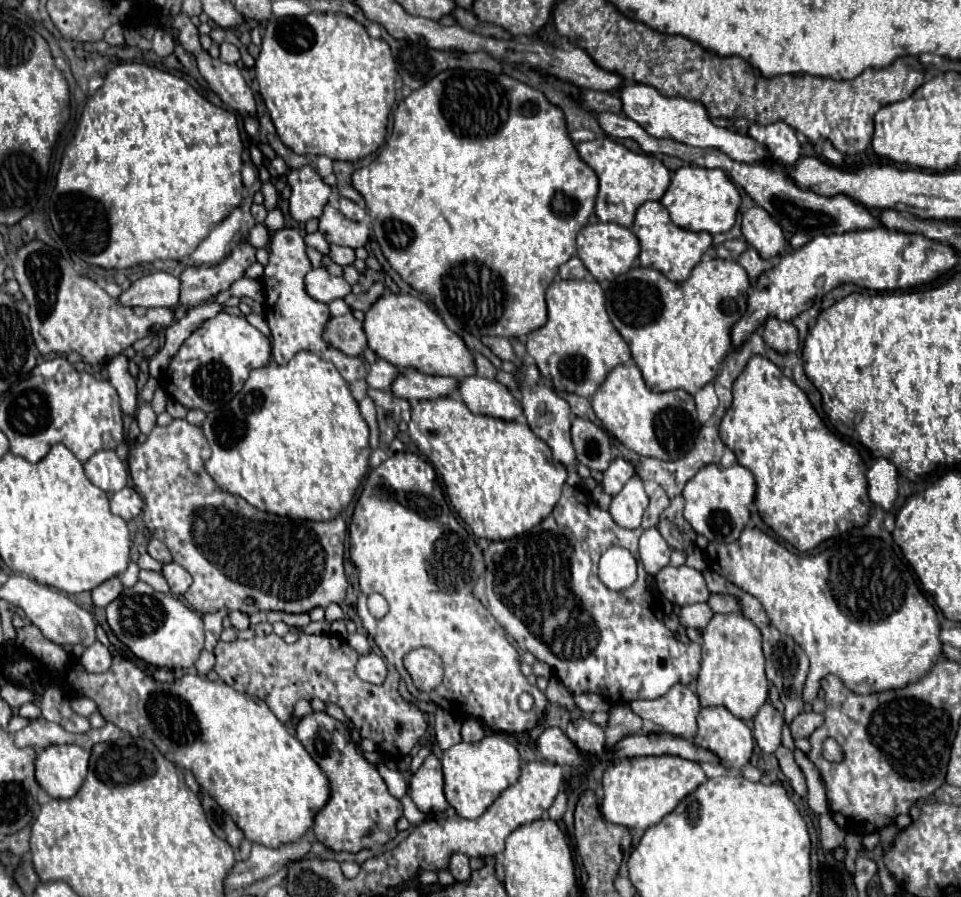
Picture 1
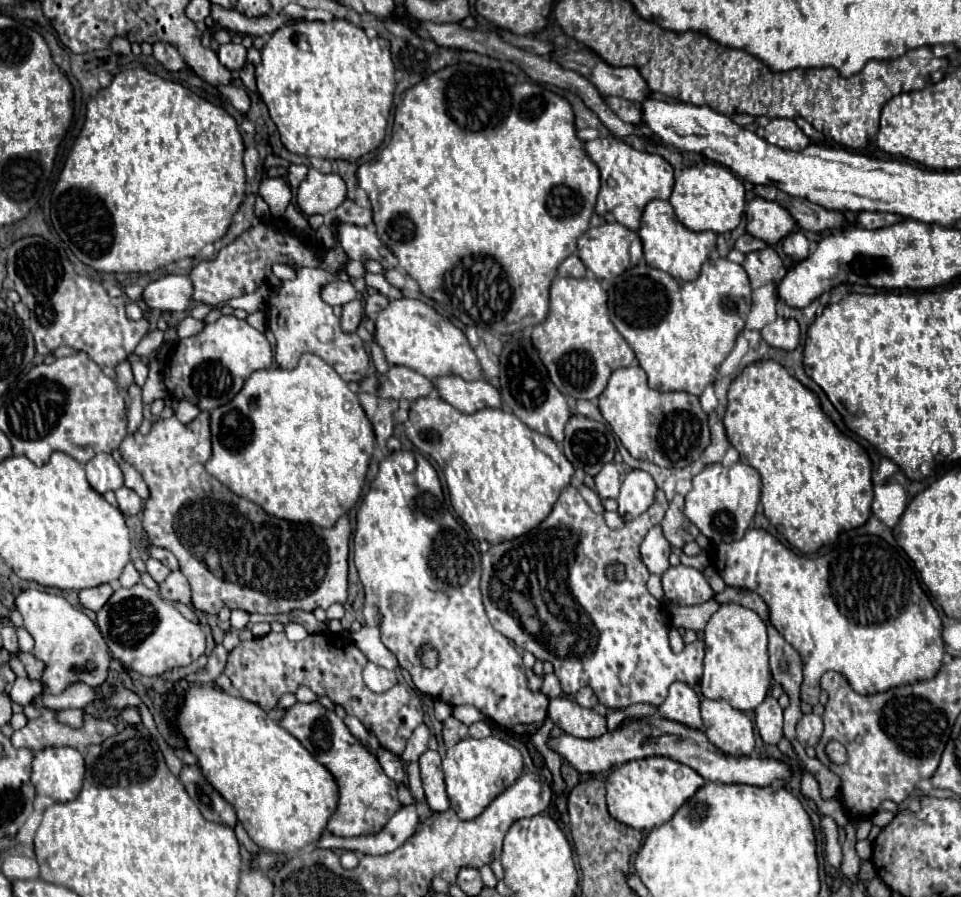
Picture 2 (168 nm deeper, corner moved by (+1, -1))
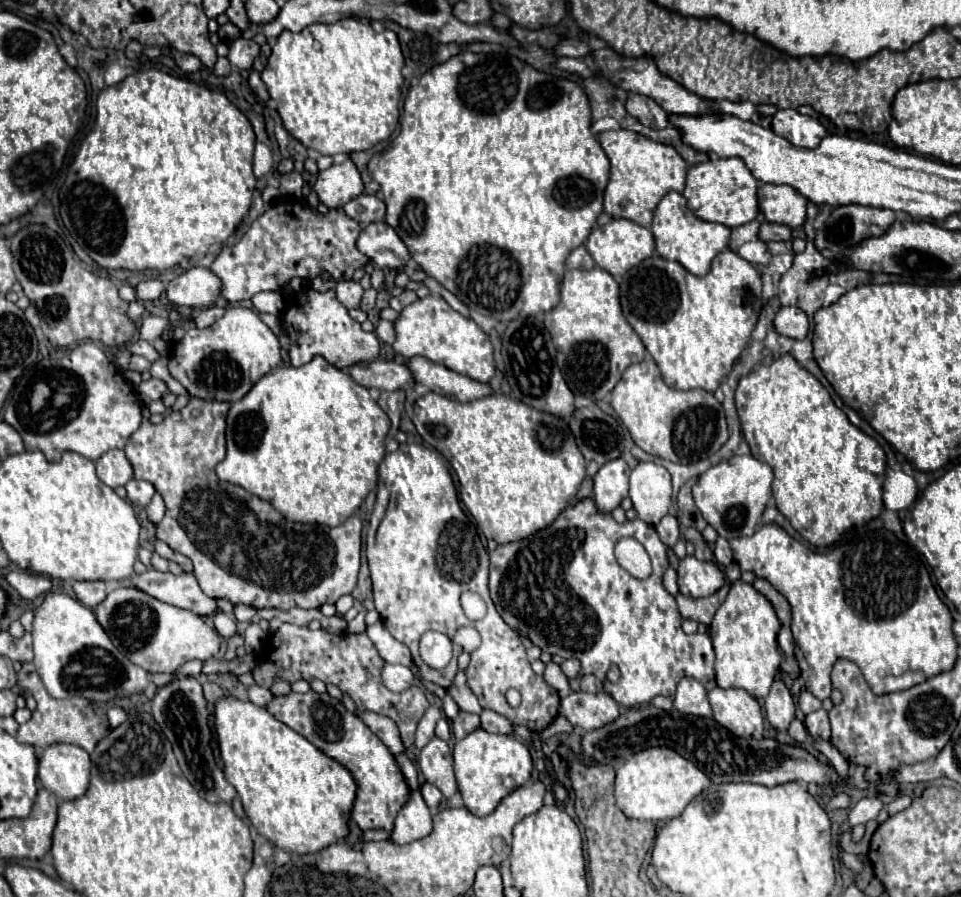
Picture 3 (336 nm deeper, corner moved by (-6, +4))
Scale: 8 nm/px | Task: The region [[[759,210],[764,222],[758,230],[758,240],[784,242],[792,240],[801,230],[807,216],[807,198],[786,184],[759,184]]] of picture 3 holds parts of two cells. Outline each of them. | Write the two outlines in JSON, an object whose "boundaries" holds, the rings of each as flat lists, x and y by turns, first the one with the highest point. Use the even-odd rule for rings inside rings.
{"boundaries":[[[759,184,759,210,764,221,782,224,795,231,801,230,807,216,807,198,786,184]],[[764,221,758,230,758,240,765,243,768,242,784,242,792,240,796,236,796,231,783,226,782,224,772,224,772,222]]]}

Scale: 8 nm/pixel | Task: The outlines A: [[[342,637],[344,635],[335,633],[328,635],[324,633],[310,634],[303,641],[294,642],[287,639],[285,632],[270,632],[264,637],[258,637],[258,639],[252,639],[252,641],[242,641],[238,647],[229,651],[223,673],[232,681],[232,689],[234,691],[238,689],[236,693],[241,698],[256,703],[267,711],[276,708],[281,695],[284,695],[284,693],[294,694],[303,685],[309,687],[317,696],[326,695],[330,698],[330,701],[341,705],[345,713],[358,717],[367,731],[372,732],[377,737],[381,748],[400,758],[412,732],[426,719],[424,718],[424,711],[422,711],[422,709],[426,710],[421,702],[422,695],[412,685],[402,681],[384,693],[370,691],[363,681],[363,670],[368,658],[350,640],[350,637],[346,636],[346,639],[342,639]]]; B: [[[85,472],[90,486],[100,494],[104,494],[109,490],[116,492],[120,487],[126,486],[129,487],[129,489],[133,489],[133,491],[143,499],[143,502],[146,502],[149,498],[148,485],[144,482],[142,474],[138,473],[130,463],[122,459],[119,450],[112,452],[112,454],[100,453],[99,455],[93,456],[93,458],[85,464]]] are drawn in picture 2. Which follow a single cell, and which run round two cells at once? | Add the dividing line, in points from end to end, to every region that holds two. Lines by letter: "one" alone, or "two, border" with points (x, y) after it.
A: one
B: two, border (112, 454), (112, 458), (122, 473), (124, 485)

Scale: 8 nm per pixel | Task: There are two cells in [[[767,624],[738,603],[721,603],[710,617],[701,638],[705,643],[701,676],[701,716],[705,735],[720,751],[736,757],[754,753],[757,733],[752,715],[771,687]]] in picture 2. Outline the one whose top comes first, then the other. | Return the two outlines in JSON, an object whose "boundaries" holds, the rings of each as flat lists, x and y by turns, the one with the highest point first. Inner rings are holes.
{"boundaries":[[[721,603,701,634,705,643,705,657,699,684,700,697,726,699,739,711,755,712,769,694,772,682,767,626,752,609,738,603]],[[701,697,701,716,706,737,720,751,736,757,754,753,757,733,750,713,735,709,726,699]]]}

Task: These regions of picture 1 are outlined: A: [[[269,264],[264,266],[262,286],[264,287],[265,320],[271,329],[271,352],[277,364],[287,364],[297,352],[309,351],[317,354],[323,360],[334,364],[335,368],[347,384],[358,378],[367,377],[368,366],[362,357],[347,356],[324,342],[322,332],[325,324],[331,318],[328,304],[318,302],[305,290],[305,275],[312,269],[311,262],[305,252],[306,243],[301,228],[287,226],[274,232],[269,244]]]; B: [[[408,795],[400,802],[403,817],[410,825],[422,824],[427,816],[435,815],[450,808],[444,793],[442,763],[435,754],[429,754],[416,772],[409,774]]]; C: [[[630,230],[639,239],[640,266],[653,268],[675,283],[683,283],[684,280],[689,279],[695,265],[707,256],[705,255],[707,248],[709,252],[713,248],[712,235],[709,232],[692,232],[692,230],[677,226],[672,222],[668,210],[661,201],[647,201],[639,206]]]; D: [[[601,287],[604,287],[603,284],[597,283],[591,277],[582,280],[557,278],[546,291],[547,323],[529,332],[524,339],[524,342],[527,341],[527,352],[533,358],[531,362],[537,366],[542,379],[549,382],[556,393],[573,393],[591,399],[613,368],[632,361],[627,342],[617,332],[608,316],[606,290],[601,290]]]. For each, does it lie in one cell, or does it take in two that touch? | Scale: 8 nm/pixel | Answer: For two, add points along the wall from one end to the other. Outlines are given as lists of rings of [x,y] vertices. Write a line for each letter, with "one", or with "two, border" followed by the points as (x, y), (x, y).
A: one
B: two, border (409, 795), (414, 805), (427, 815)
C: one
D: one

